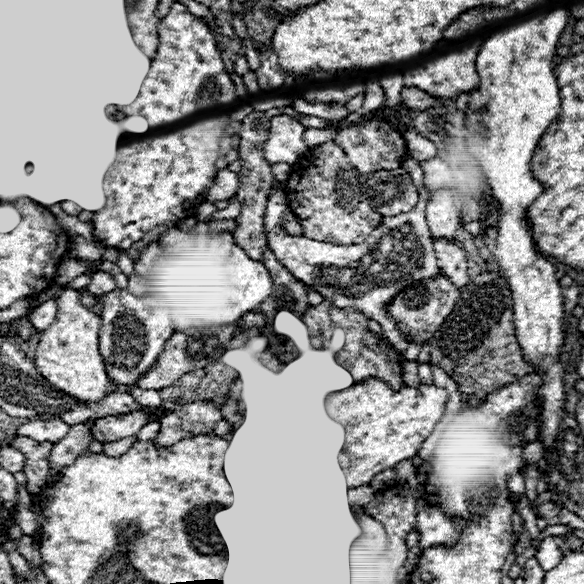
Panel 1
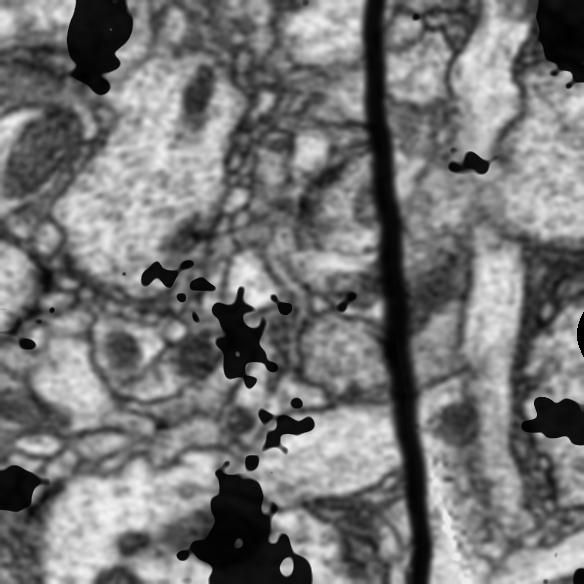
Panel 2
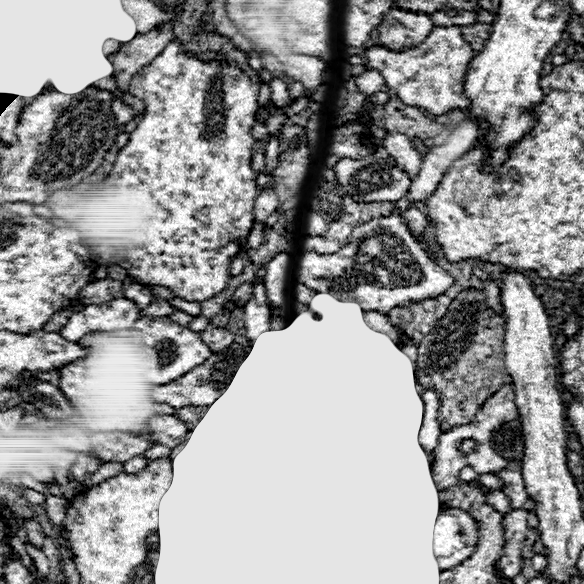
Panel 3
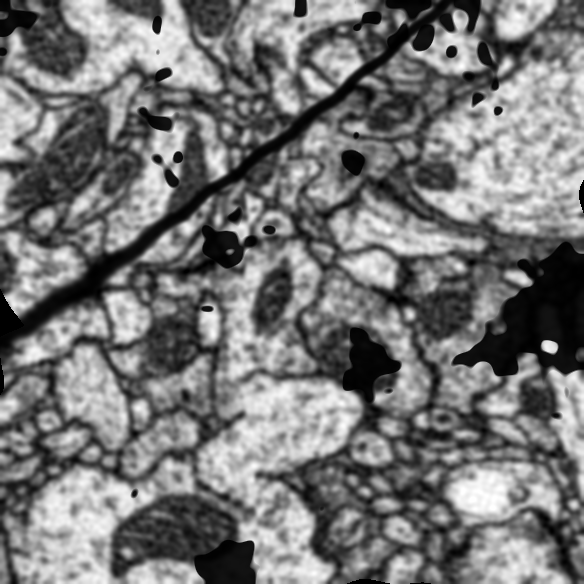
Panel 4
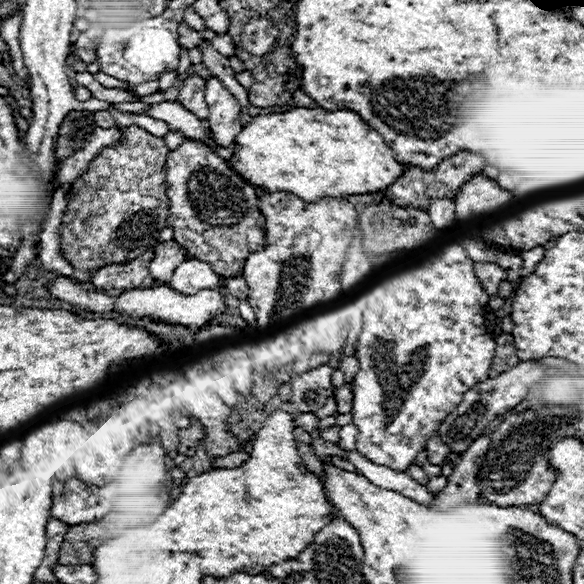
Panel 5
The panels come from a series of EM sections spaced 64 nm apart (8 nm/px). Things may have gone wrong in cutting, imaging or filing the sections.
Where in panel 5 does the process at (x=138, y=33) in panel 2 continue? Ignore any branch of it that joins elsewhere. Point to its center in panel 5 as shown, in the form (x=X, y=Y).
(x=461, y=485)

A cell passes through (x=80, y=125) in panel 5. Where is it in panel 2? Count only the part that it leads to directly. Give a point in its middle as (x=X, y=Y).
(x=455, y=426)

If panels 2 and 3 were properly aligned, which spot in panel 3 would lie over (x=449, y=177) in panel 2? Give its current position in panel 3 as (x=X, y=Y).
(x=464, y=194)

